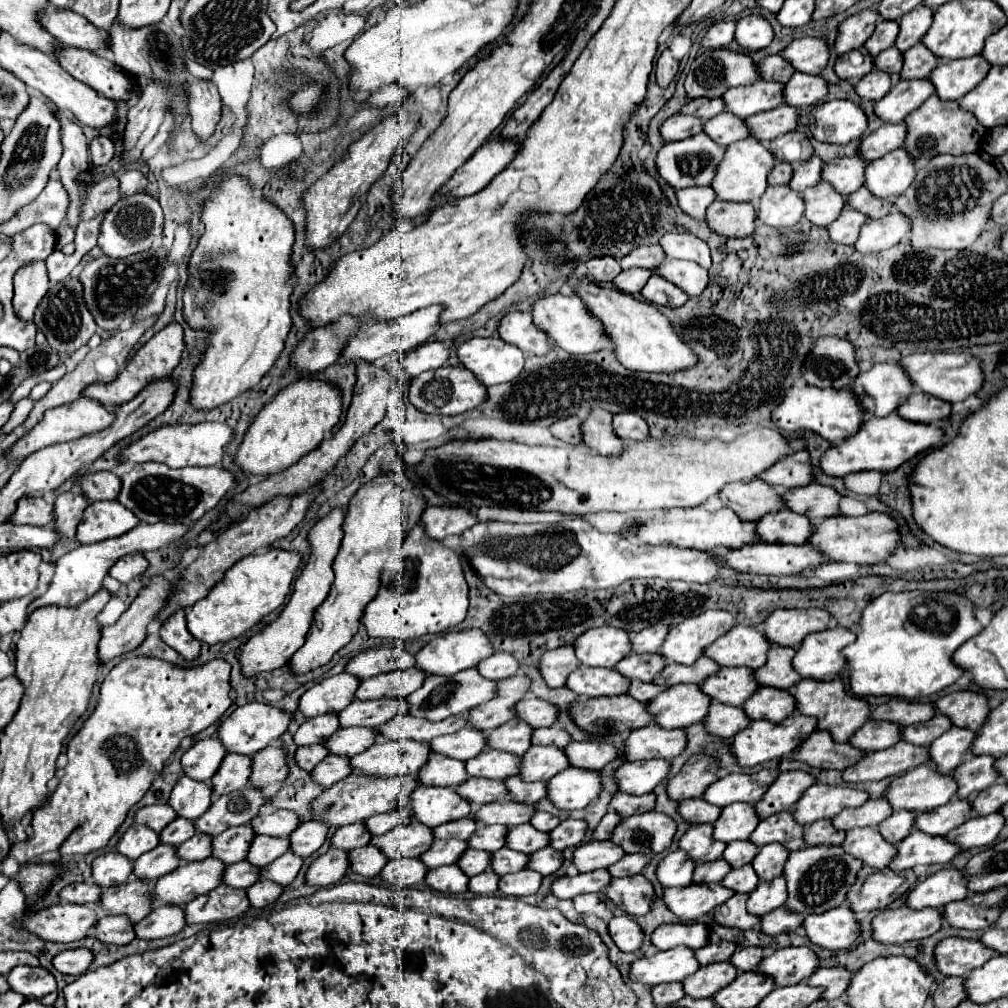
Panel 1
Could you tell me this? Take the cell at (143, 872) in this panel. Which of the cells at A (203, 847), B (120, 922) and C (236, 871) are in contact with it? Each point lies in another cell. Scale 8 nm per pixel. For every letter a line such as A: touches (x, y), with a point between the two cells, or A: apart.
A: touches (177, 854)
B: apart
C: apart

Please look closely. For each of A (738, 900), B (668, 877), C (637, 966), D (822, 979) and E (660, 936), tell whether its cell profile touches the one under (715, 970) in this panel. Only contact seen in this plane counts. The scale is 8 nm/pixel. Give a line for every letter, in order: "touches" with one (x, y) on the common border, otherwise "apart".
A: apart
B: apart
C: touches (692, 973)
D: apart
E: apart

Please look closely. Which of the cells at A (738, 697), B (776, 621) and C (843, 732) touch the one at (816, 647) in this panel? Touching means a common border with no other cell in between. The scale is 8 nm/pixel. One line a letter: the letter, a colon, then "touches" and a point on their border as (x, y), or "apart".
A: apart
B: touches (809, 634)
C: touches (820, 680)

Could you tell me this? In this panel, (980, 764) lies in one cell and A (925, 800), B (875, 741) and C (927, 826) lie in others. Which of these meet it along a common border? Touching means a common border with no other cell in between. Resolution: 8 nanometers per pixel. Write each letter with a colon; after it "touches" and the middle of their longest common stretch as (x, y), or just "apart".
A: touches (954, 782)
B: apart
C: touches (961, 798)

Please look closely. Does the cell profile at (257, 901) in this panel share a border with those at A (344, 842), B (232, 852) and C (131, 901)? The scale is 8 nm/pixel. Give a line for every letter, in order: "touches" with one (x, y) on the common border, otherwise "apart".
A: apart
B: apart
C: apart

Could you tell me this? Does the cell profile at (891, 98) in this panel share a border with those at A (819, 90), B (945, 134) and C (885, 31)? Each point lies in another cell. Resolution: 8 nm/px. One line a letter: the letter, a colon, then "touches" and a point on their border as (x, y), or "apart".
A: apart
B: touches (917, 108)
C: apart

